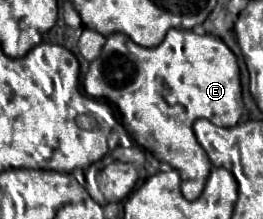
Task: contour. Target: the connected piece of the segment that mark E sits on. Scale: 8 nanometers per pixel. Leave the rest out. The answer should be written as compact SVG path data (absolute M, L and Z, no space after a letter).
M173 28L155 48L137 46L125 34L111 34L101 58L91 62L83 88L93 98L113 102L135 142L181 174L181 192L187 200L199 198L211 170L211 162L195 137L193 122L207 118L215 126L235 126L243 114L235 54L221 38L199 36L191 30Z

